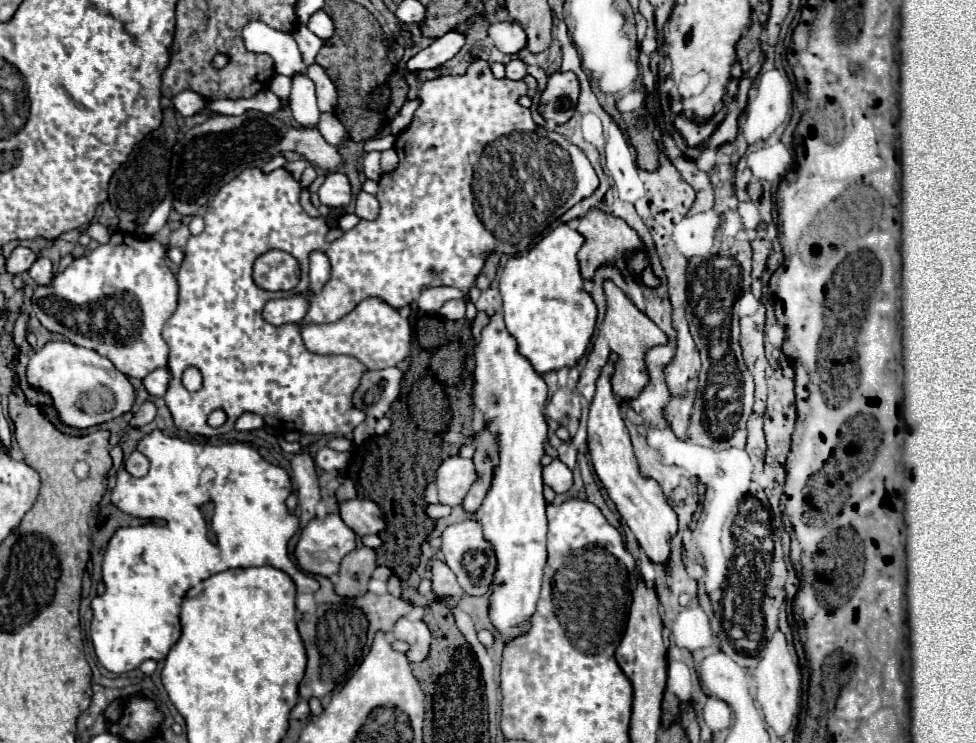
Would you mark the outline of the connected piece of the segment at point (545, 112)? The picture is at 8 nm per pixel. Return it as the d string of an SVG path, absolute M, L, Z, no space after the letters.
M552 73L548 77L548 85L542 91L540 103L538 103L538 113L546 119L546 121L554 121L558 125L566 123L574 111L576 111L576 103L578 103L578 93L580 93L580 85L574 73Z

